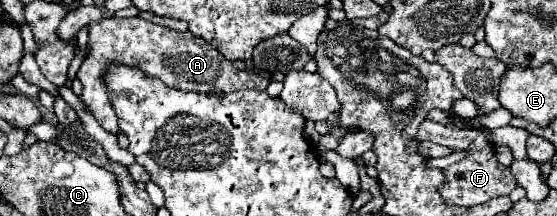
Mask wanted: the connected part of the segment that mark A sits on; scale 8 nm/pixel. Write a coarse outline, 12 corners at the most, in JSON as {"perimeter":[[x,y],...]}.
{"perimeter":[[142,17],[88,23],[76,77],[118,135],[106,69],[130,65],[182,91],[268,87],[210,43]]}

